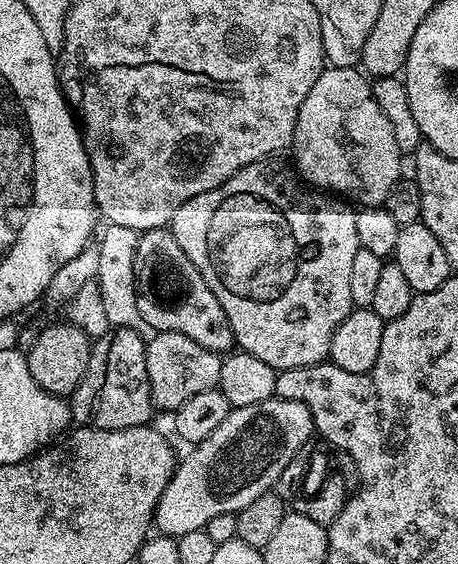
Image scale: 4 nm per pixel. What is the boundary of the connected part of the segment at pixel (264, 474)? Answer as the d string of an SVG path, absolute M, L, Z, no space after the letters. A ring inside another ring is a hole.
M273 396L262 403L232 409L225 423L221 423L221 427L217 427L217 431L209 435L209 439L201 439L201 443L197 443L190 450L191 454L176 464L175 473L169 479L155 508L154 532L177 539L189 531L206 529L213 515L237 514L249 507L249 503L253 503L257 495L265 495L274 490L277 479L281 471L285 471L289 459L293 459L299 448L312 440L314 433L313 415L309 407L305 407L305 403L300 401Z

